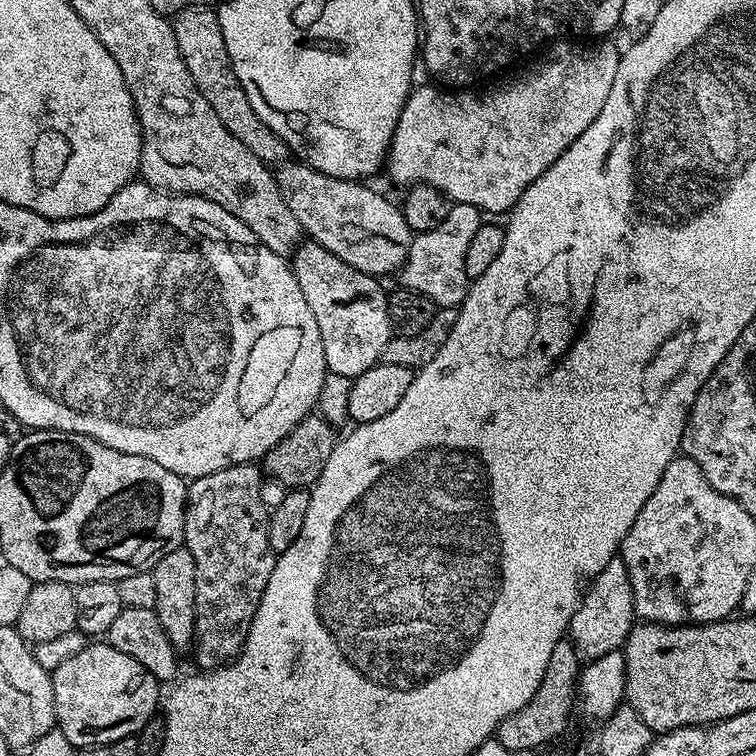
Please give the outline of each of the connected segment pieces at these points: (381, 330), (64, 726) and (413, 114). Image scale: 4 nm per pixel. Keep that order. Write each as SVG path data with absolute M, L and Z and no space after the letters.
M310 239L297 244L296 251L290 257L290 271L298 286L302 286L302 295L314 313L314 322L318 322L318 334L322 334L322 350L326 354L328 370L354 378L381 363L382 350L386 350L386 342L394 335L388 317L389 293L380 289L381 281L370 274L362 274L362 270L356 270L338 258L338 254L332 254Z
M107 642L89 643L78 654L74 654L74 658L66 658L66 662L62 662L62 666L58 666L58 670L54 670L50 675L52 677L52 685L54 686L54 706L56 707L56 722L58 729L60 729L62 734L69 739L73 747L77 750L82 748L93 748L95 744L118 742L118 738L136 736L137 733L146 726L147 720L157 715L158 705L162 700L162 692L160 696L161 685L154 678L154 674L150 674L150 670L146 670L146 666L138 666L138 662L134 662L134 658L129 658L127 654L122 654L122 650L114 650L111 648Z
M564 38L553 43L548 50L549 52L537 64L530 65L521 76L516 76L513 80L498 85L497 88L488 88L485 92L449 90L447 87L437 86L432 82L420 87L413 87L412 91L408 93L408 100L404 103L400 121L392 135L392 147L388 149L386 173L388 172L389 178L396 184L404 184L403 186L421 183L436 187L437 190L444 193L449 201L458 204L469 204L479 208L481 213L511 210L518 202L518 198L522 198L526 186L530 186L530 182L534 182L534 178L541 176L567 150L570 142L574 142L574 138L578 138L578 134L582 134L582 130L586 130L586 126L590 126L590 122L594 122L594 118L598 118L598 114L602 114L602 106L606 102L606 97L610 95L614 83L614 74L618 74L618 62L620 61L621 52L616 49L615 43L577 42L572 38Z

